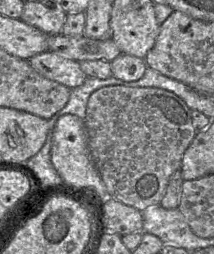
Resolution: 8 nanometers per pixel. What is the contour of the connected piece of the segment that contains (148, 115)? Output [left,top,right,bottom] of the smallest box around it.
[85,85,197,212]

